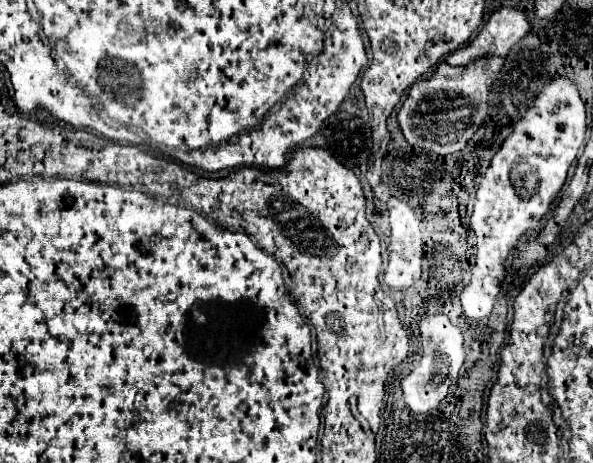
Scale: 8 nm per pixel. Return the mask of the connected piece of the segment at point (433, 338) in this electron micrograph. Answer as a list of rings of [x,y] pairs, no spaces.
[[[444,314],[422,318],[418,324],[418,330],[422,340],[422,358],[418,366],[412,368],[402,378],[402,392],[412,412],[430,412],[440,404],[440,400],[446,398],[448,388],[458,379],[466,357],[464,338],[462,338],[462,332]]]

